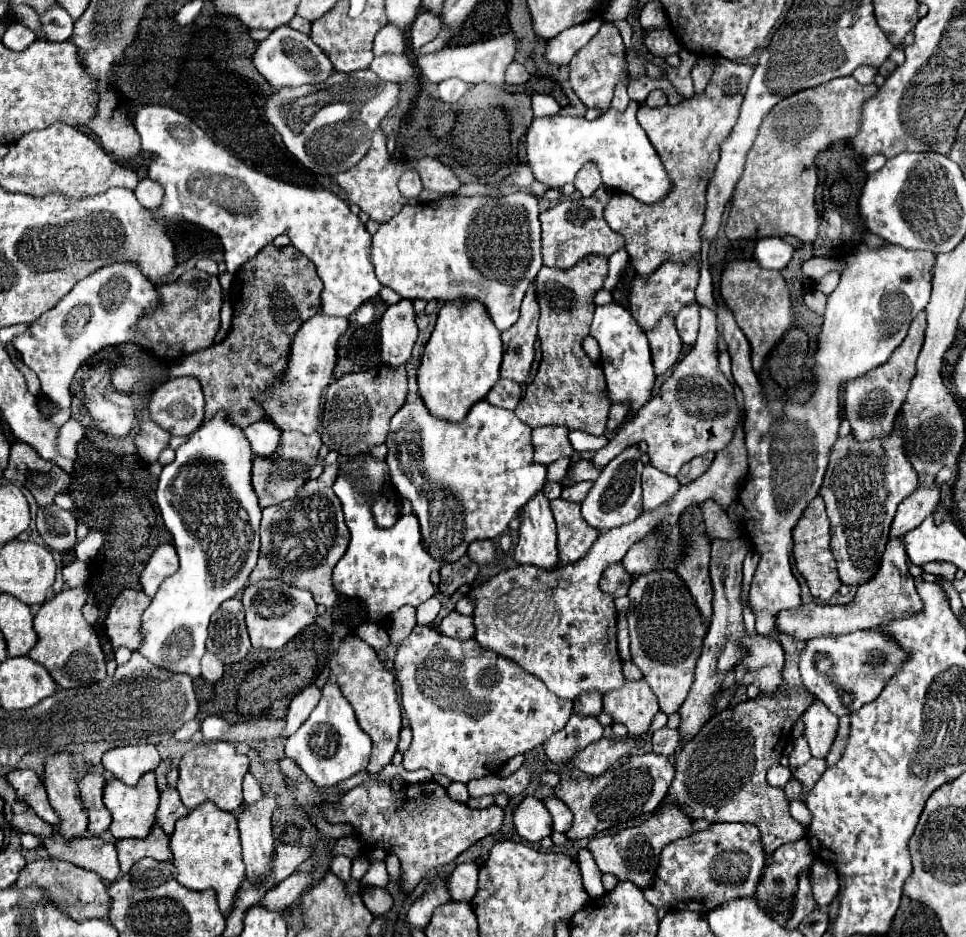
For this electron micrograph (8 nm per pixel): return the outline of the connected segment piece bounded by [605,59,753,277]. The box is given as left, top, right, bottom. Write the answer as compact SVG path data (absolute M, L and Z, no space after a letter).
M719 59L715 63L713 77L703 93L695 93L675 107L639 107L637 121L647 133L655 151L659 153L673 181L673 191L655 205L645 205L629 195L613 195L605 207L605 219L609 227L613 227L625 237L625 249L631 257L635 271L641 277L651 275L655 267L659 267L663 261L687 263L693 255L699 255L699 229L703 225L705 215L705 191L709 175L719 161L719 145L727 139L737 121L743 93L747 91L751 75L751 65Z

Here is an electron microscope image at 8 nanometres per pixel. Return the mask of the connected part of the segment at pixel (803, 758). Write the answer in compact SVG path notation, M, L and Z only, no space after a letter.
M797 737L795 739L795 747L789 753L789 763L791 763L789 767L805 765L809 759L811 759L811 753L809 753L809 747L807 747L807 739L805 737Z

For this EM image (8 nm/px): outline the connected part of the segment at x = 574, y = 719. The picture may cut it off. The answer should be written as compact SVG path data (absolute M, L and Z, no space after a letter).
M573 713L565 729L551 735L551 739L543 743L543 749L551 761L563 761L585 749L589 743L599 741L601 737L603 725L595 717L579 717Z

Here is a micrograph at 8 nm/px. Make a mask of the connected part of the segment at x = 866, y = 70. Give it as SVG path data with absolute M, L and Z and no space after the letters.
M859 67L859 69L855 69L855 73L853 73L853 77L855 77L859 83L863 83L863 85L873 83L875 75L877 75L877 71L875 71L873 67Z

